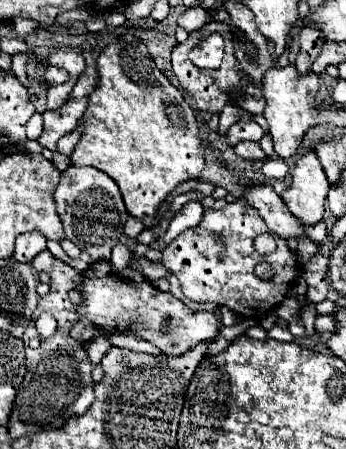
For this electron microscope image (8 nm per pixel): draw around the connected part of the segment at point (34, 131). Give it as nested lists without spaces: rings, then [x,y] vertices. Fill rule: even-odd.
[[[35,113],[26,124],[26,135],[28,139],[37,139],[43,131],[42,115]]]

